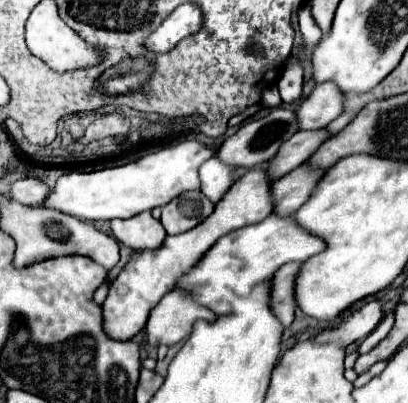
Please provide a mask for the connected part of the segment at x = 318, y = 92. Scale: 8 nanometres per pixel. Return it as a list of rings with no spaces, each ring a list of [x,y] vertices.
[[[319,83],[307,99],[301,101],[297,113],[299,129],[323,129],[343,113],[343,93],[335,83]]]

